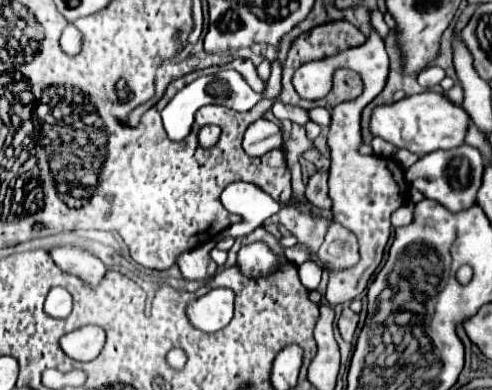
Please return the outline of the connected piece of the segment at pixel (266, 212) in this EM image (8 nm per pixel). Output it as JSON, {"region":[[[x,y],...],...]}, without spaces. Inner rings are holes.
{"region":[[[233,182],[229,184],[223,194],[225,196],[225,208],[231,214],[239,214],[243,216],[245,222],[241,224],[233,224],[231,228],[227,228],[225,232],[221,232],[217,236],[217,242],[223,236],[245,236],[251,230],[255,230],[257,226],[261,226],[267,218],[271,218],[273,214],[277,214],[279,210],[287,208],[287,202],[277,202],[273,198],[269,198],[269,194],[265,194],[259,186],[249,184],[249,182]]]}

